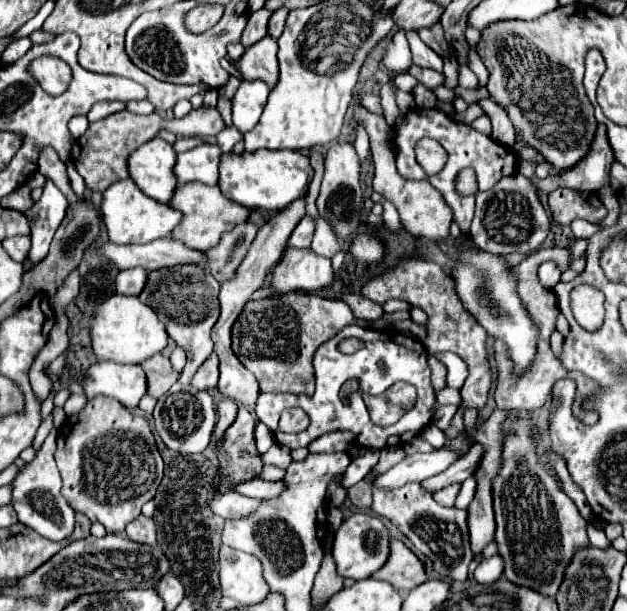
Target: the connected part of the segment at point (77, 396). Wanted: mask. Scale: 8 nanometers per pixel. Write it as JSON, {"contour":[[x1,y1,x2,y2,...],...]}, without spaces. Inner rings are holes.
{"contour":[[67,382,67,390,71,392,71,396,69,396,69,400,65,402,63,408,65,408,67,414,75,414,75,412,79,412,85,406,87,396,85,396,81,384,77,384,77,382]]}

